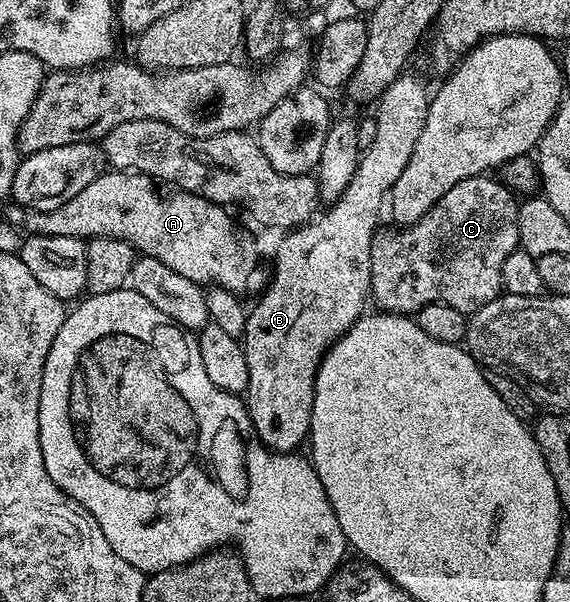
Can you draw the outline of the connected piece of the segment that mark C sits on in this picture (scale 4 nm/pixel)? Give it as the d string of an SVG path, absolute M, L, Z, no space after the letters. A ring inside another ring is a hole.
M474 175L467 180L465 189L456 189L445 193L441 201L437 201L428 209L419 222L412 223L400 237L395 231L380 230L371 240L371 290L369 299L376 303L380 312L388 315L406 315L418 313L430 303L444 303L468 317L477 309L489 305L503 291L501 281L501 265L505 265L505 257L519 247L517 233L517 213L519 203L510 187L504 187L498 178L487 175ZM403 251L435 251L435 265L425 257L425 273L411 273L411 261L403 255Z

